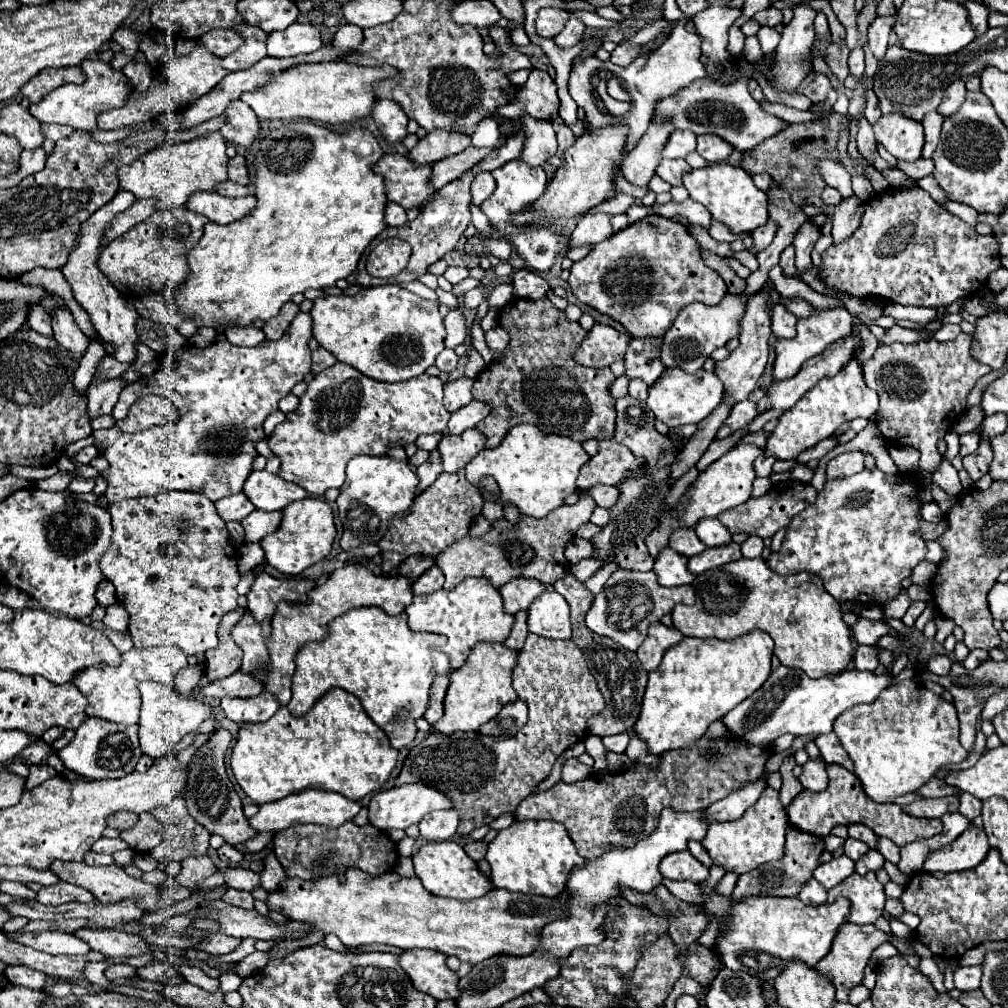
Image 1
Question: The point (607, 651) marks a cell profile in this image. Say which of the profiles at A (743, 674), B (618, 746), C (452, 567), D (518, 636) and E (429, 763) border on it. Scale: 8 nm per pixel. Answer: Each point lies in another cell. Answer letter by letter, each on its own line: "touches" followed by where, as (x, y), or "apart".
A: touches (641, 701)
B: touches (615, 734)
C: touches (560, 578)
D: apart
E: touches (593, 678)

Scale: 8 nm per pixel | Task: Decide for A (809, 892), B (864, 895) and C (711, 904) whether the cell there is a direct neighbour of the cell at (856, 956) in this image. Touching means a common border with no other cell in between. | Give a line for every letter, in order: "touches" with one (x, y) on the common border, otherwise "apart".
A: apart
B: touches (860, 924)
C: touches (831, 943)

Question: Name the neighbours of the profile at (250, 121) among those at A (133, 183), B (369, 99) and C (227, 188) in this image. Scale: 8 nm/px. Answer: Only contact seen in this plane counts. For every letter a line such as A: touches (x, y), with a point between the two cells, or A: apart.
A: touches (223, 137)
B: touches (251, 110)
C: apart

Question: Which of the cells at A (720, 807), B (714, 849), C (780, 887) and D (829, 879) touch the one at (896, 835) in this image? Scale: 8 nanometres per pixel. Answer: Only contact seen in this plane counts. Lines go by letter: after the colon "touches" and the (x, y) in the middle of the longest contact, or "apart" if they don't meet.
A: apart
B: touches (787, 816)
C: touches (805, 831)
D: apart

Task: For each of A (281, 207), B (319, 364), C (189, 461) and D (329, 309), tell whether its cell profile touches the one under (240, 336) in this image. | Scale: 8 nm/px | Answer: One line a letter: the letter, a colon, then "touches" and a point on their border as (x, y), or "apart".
A: touches (237, 326)
B: apart
C: touches (244, 346)
D: apart

